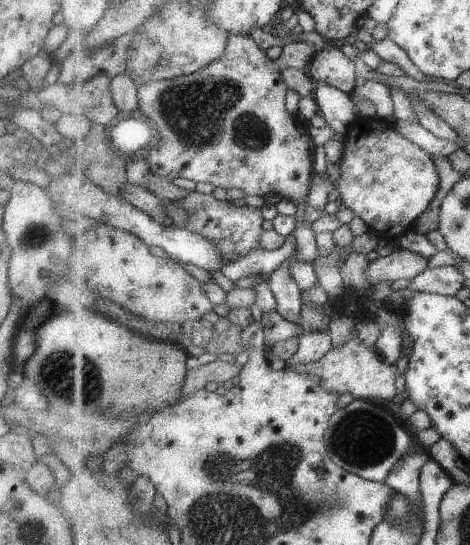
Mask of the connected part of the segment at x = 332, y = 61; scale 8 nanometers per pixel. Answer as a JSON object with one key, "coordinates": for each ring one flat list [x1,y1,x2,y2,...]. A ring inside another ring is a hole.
{"coordinates":[[329,46,317,52,308,66,308,73,320,85,332,85,354,95,356,64,338,46]]}

